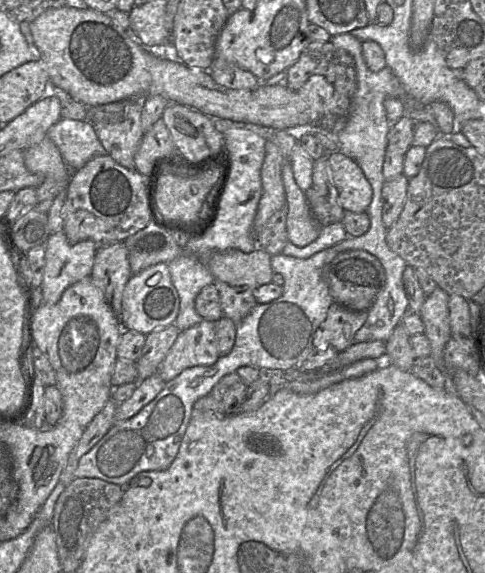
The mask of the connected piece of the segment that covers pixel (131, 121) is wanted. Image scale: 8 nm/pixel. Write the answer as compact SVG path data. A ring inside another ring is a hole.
M143 98L127 101L124 115L116 123L93 123L95 133L109 154L118 164L135 168L134 156L144 131L141 125Z

